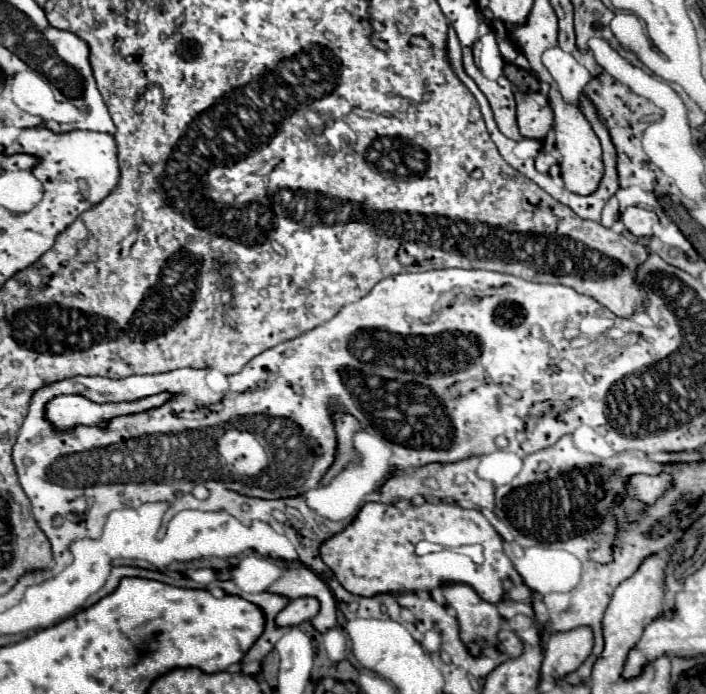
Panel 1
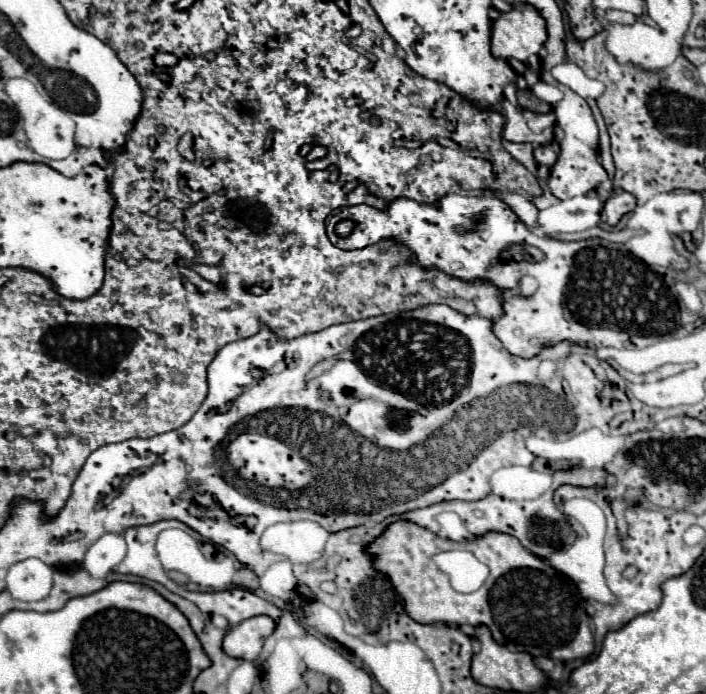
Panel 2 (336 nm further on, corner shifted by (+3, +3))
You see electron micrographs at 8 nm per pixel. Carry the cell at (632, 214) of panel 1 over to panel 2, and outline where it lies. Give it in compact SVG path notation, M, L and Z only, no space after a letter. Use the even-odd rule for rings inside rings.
M623 190L613 192L613 196L605 202L605 208L603 208L605 222L609 226L617 226L619 220L635 208L635 204L637 204L637 200L629 192L623 192Z

